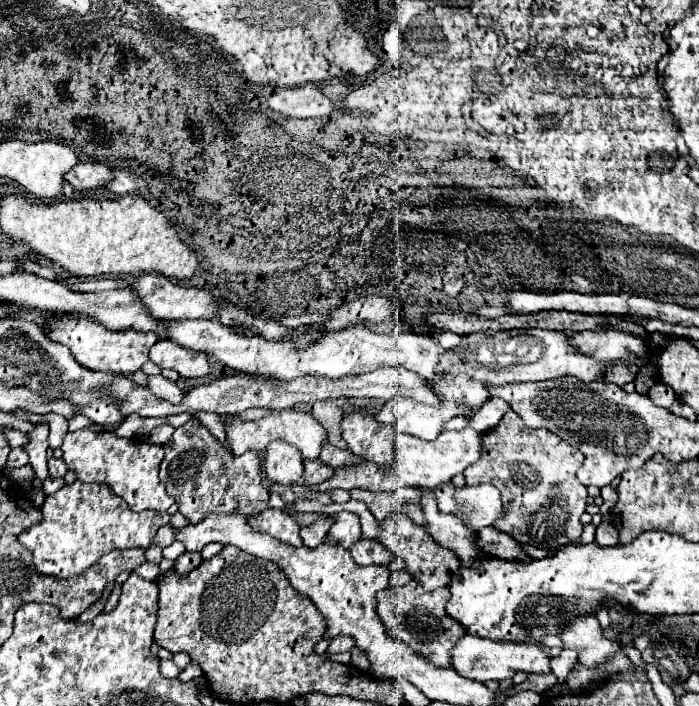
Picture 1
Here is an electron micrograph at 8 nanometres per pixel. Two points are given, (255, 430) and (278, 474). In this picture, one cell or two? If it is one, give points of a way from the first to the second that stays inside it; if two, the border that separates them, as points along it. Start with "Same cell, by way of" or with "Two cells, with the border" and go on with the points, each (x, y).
Two cells, with the border (266, 451), (269, 443), (283, 440), (299, 449), (304, 462)

